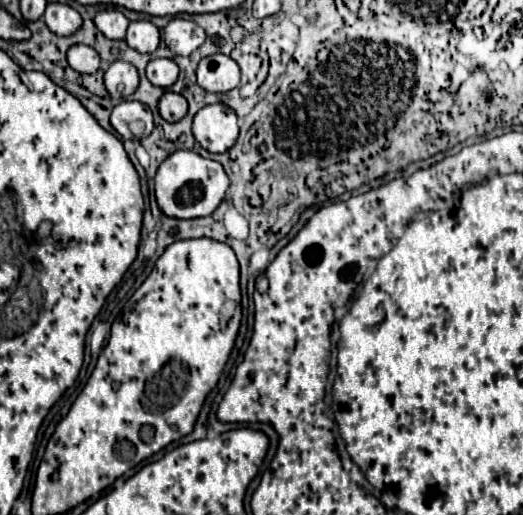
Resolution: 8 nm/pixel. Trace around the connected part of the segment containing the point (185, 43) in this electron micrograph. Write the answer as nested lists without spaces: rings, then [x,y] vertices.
[[[173,18],[165,26],[165,44],[177,56],[189,56],[205,42],[205,30],[191,20]]]

